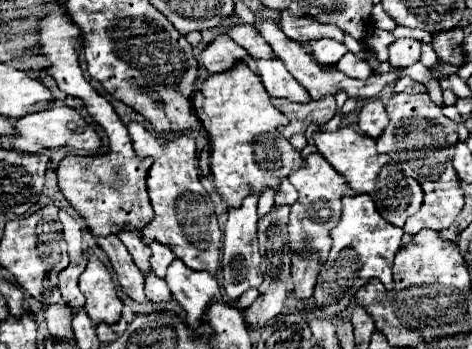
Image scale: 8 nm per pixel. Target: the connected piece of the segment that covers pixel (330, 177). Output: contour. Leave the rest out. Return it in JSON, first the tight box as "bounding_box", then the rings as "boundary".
{"bounding_box":[288,154,356,262],"boundary":[[[310,154],[306,160],[306,166],[300,170],[294,170],[288,180],[298,190],[298,200],[292,204],[290,222],[288,222],[288,234],[290,234],[290,248],[302,256],[316,256],[320,262],[326,262],[328,250],[332,246],[330,230],[338,224],[342,214],[342,196],[354,196],[356,192],[344,182],[342,174],[336,174],[332,166],[328,166],[328,160],[320,154]]]}

